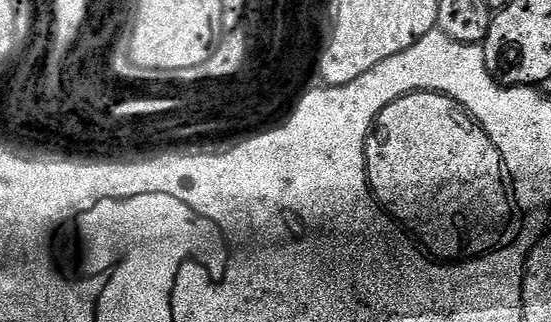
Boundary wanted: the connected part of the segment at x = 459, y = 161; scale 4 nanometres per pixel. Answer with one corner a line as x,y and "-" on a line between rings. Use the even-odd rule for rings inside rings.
410,92
397,98
397,102
389,102
367,136
365,162
371,195
379,202
399,200
398,227
408,237
416,236
418,247
428,257
439,262
473,260
519,239
521,224
501,154
497,146
493,146
489,134
485,134
470,112
453,98
439,92
-
383,148
399,152
399,160
391,160

